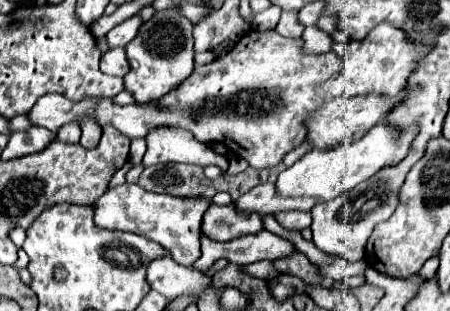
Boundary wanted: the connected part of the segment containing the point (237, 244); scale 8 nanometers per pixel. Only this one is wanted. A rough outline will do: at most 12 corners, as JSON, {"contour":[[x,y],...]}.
{"contour":[[269,231],[229,243],[201,237],[194,268],[205,273],[225,257],[237,265],[275,261],[295,245]]}

